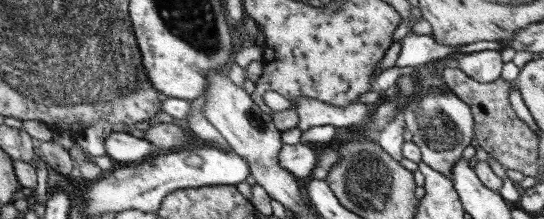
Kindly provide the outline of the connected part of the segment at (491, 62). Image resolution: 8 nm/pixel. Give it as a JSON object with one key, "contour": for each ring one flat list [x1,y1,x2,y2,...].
{"contour":[[482,50,482,52,474,52,474,54,460,54,458,56,460,64,458,68,468,76,474,78,476,82,494,82,500,78,500,68,502,68,502,60,500,60,500,52,496,50]]}

